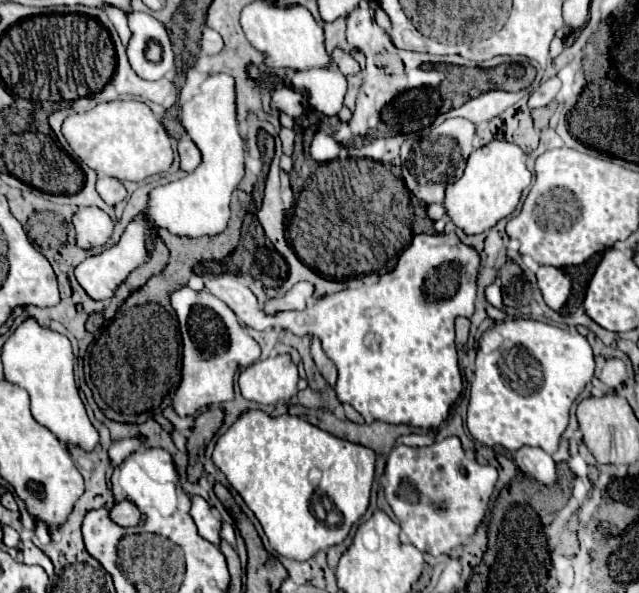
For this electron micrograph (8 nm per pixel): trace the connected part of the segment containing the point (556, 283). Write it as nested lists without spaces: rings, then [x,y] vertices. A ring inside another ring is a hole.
[[[541,266],[541,270],[537,272],[537,280],[547,306],[559,312],[571,292],[571,282],[565,272],[555,266]]]

